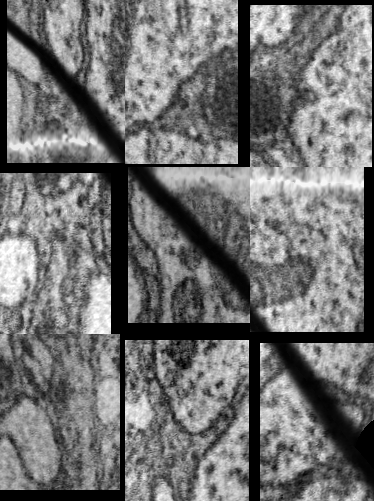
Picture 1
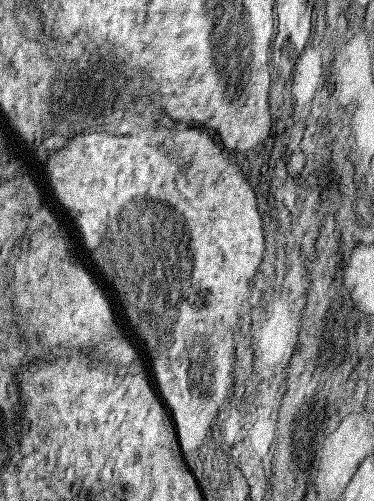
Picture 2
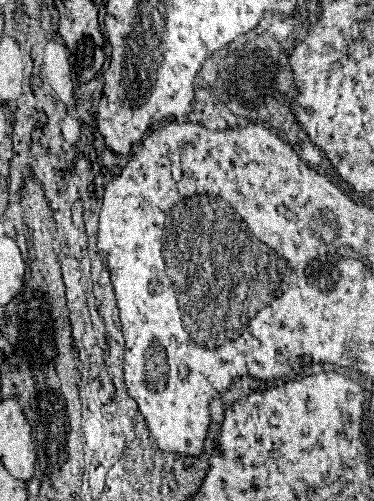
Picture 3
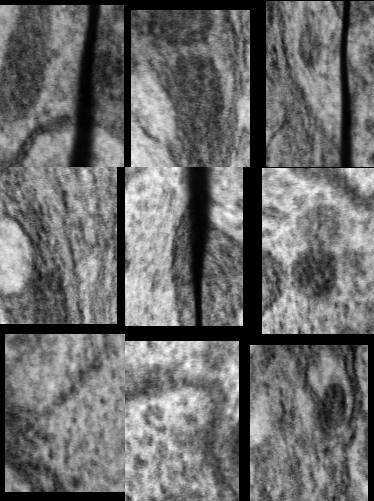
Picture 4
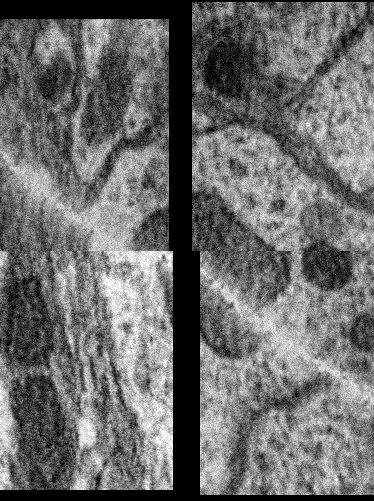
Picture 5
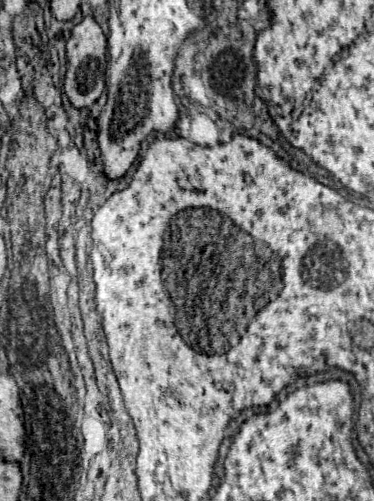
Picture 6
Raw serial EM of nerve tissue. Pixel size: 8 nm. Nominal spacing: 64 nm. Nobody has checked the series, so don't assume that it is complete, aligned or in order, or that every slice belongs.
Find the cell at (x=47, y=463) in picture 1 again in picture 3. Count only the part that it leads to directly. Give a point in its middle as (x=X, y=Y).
(x=5, y=426)

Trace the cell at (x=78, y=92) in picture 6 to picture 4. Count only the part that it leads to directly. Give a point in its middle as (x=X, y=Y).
(x=328, y=380)

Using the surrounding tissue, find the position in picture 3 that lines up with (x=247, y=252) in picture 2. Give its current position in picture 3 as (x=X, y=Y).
(x=114, y=244)

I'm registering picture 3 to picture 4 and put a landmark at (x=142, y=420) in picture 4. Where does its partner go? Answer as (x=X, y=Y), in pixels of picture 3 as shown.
(x=302, y=409)

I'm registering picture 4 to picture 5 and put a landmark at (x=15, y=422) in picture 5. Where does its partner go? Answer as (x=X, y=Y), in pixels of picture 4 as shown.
(x=168, y=101)

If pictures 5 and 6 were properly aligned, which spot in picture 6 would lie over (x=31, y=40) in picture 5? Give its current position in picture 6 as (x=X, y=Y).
(x=68, y=30)

